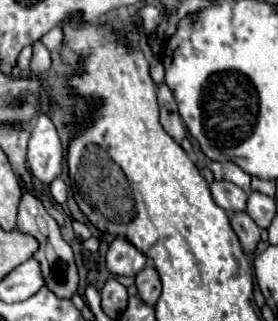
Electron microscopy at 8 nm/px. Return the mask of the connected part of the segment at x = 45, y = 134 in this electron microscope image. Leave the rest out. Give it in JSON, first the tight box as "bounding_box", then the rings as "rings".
{"bounding_box":[28,113,62,183],"rings":[[[40,113],[32,125],[28,165],[32,175],[42,183],[50,183],[62,171],[62,145],[48,113]]]}

